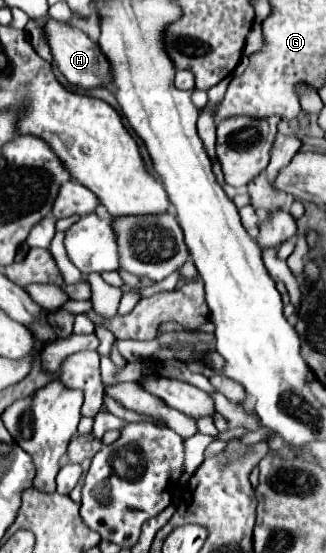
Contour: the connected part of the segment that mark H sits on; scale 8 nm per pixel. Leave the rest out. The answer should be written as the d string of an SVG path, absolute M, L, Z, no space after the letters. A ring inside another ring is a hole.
M51 16L41 20L41 28L45 30L45 40L49 42L49 48L51 48L51 54L53 54L53 60L55 60L59 72L71 84L77 84L83 88L95 88L95 86L101 86L107 76L111 76L111 68L109 68L107 58L101 54L99 46L93 44L83 30L71 26L69 22L61 24L61 22L53 20Z

